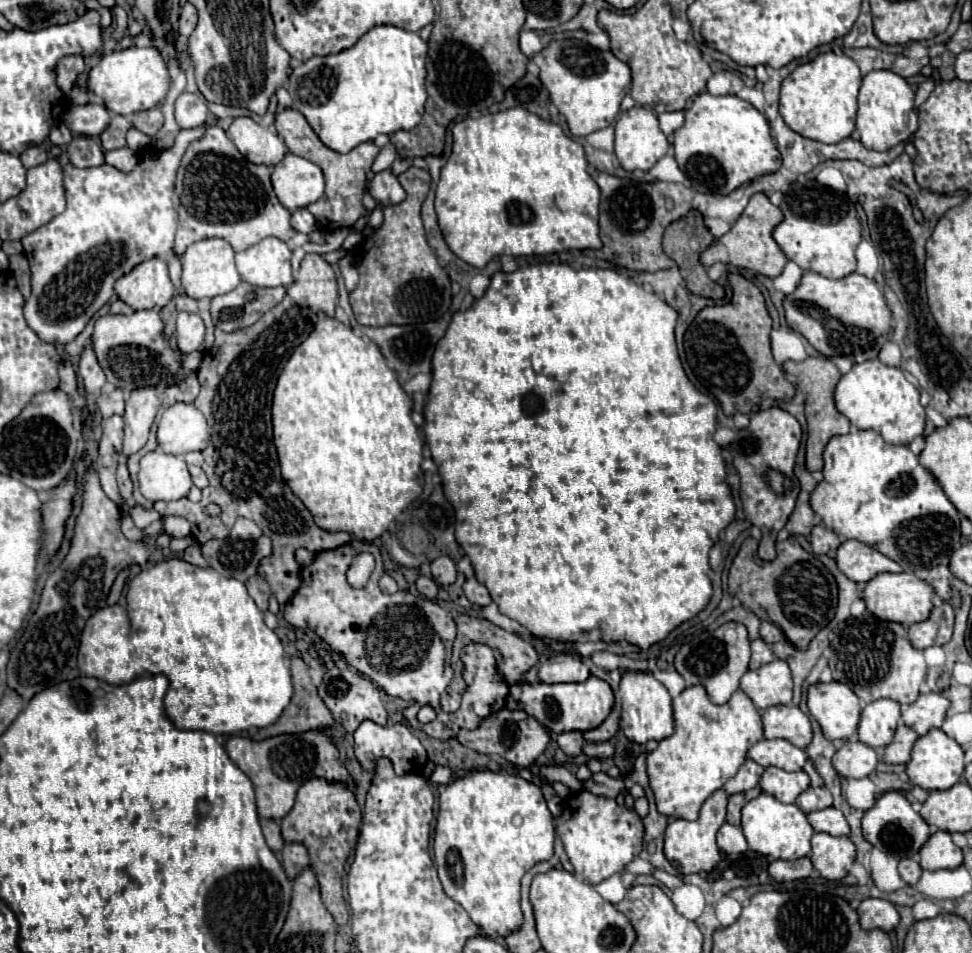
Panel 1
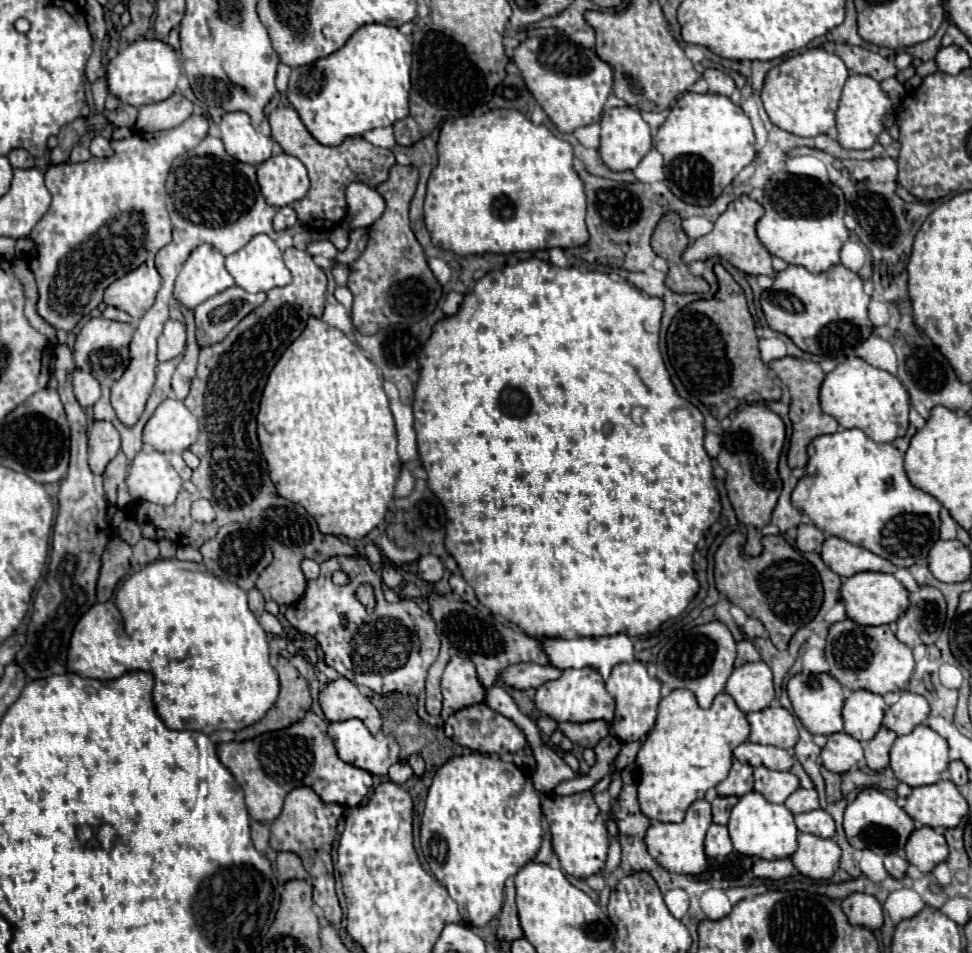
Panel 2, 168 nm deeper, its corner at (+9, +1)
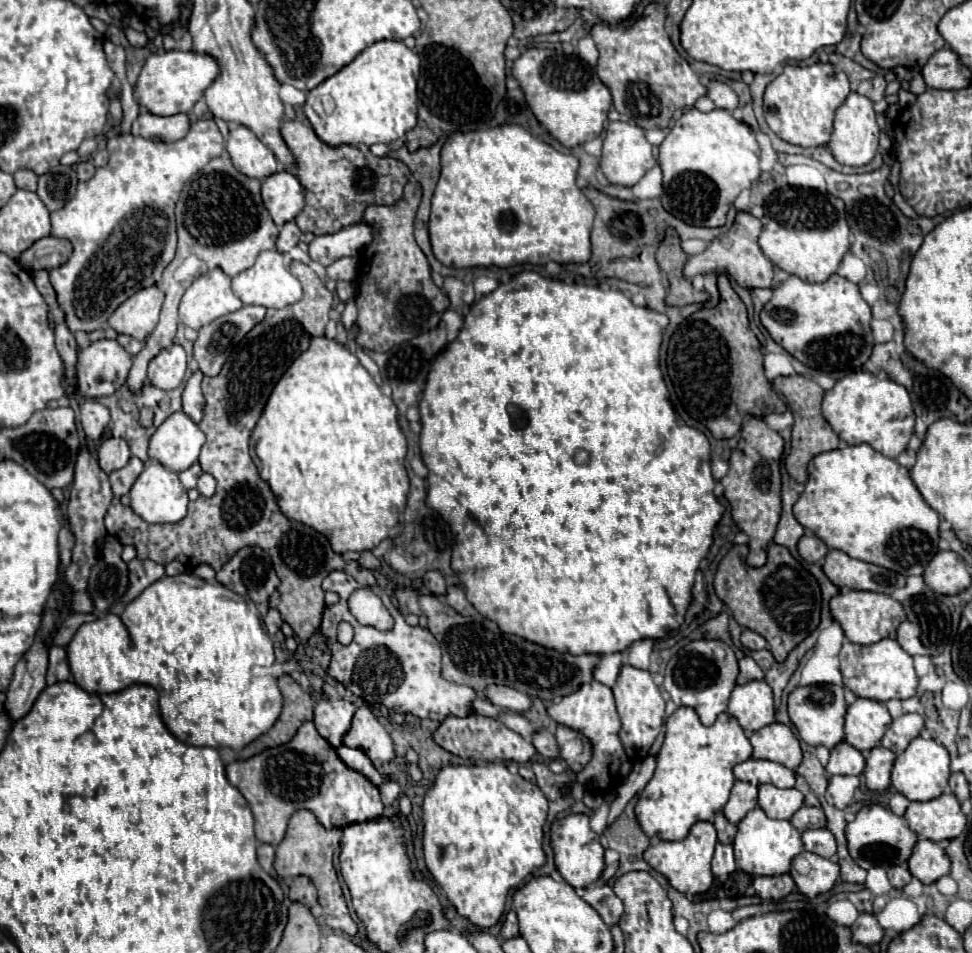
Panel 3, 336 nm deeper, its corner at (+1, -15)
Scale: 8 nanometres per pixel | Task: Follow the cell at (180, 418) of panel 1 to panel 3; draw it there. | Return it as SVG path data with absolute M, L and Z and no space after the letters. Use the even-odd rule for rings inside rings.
M175 412L151 436L149 458L179 474L197 462L203 444L205 434L199 426L185 412Z

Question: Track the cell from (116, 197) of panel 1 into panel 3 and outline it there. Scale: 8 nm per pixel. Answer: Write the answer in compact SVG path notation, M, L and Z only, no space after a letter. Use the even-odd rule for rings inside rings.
M213 118L191 122L185 138L177 142L127 142L127 136L115 134L107 140L109 162L97 168L95 176L87 182L79 182L77 194L57 212L51 214L51 236L67 238L73 244L71 258L51 270L51 282L57 292L59 306L67 316L71 332L93 332L103 328L109 316L119 304L123 304L135 292L153 286L161 280L161 272L175 256L177 232L175 232L175 202L179 200L183 184L199 172L211 158L221 156L223 136Z

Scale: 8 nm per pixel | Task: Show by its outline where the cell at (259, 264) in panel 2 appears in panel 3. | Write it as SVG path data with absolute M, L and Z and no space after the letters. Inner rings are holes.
M277 250L261 252L255 264L233 278L233 292L243 304L259 304L265 308L285 308L301 300L301 284L299 280L285 268L283 254Z

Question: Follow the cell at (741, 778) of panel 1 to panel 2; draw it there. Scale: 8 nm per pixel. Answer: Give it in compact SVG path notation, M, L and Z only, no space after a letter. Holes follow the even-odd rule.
M733 762L729 776L717 784L719 796L743 796L753 790L753 768L749 764Z

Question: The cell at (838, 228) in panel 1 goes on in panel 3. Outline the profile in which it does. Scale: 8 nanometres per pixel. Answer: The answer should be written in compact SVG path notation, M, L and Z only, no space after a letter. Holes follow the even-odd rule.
M783 186L767 196L759 246L763 254L787 274L807 282L825 282L837 272L841 258L849 250L849 226L843 202L829 194L807 188Z

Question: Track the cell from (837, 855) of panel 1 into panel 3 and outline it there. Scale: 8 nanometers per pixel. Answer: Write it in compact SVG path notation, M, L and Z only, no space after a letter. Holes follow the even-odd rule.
M801 852L801 856L807 858L807 862L811 864L811 870L807 874L799 874L795 868L791 868L789 874L793 876L797 890L809 898L815 898L817 894L831 890L835 880L839 878L839 866L811 852Z

